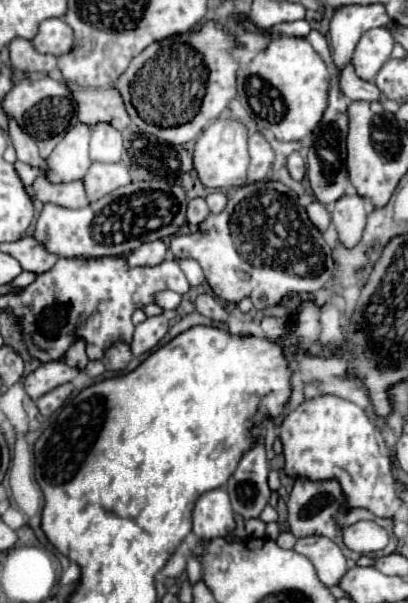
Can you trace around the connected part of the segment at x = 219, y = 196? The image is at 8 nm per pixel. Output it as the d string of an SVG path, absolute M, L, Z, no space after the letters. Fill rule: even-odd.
M221 191L209 193L205 199L207 199L207 205L209 205L211 213L221 213L221 209L225 209L225 205L227 205L227 195L221 193Z

